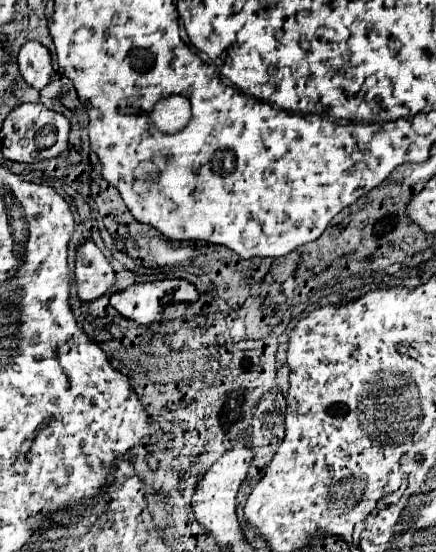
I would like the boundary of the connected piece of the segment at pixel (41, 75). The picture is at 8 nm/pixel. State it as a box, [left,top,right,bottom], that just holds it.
[18,41,52,89]

